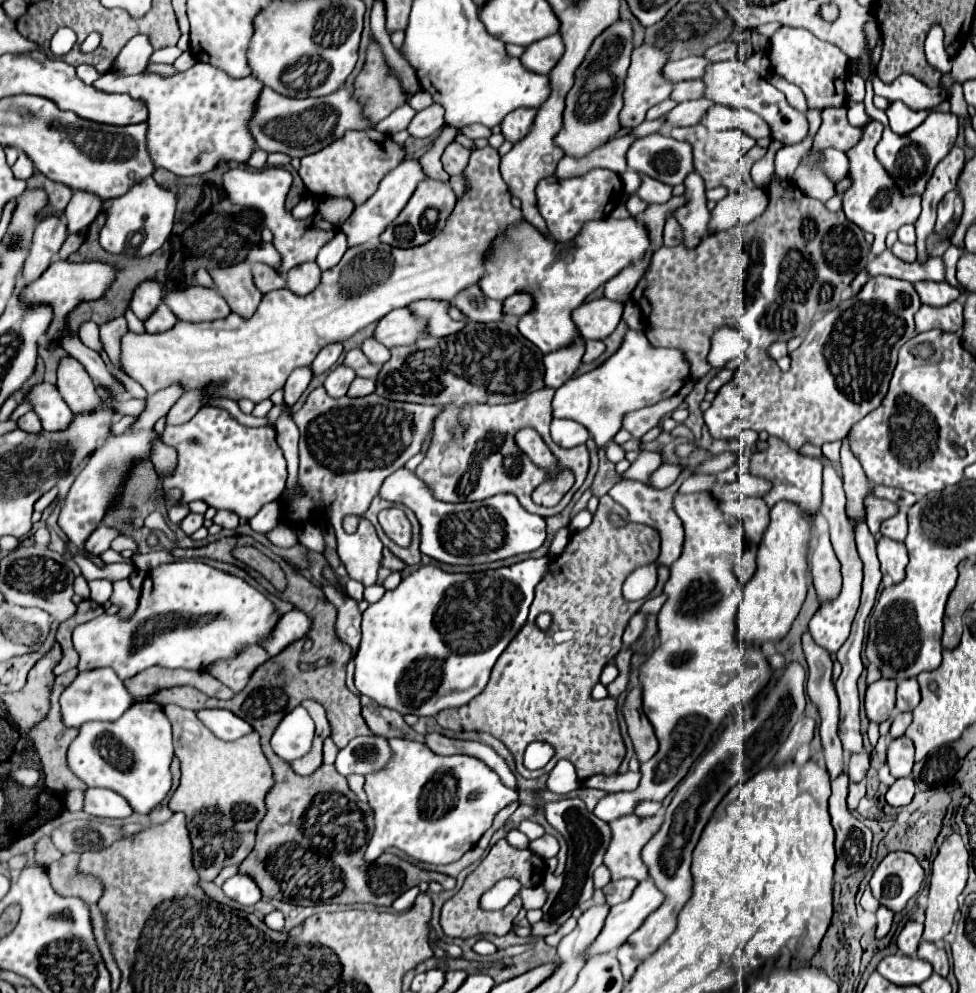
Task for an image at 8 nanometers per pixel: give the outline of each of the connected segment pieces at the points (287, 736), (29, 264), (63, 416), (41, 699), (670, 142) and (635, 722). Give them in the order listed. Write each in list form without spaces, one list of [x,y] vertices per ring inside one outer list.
[[[296,706],[284,716],[272,736],[272,750],[286,762],[306,756],[314,740],[314,722],[304,706]]]
[[[50,216],[42,222],[38,222],[32,238],[30,256],[26,258],[24,272],[16,284],[16,296],[20,290],[24,290],[28,284],[38,280],[42,272],[58,258],[58,252],[66,240],[66,222],[60,216]]]
[[[44,382],[36,388],[32,388],[32,392],[26,396],[26,400],[34,404],[34,412],[40,416],[42,426],[48,432],[66,430],[74,420],[72,418],[74,412],[60,398],[56,386],[50,386]]]
[[[54,644],[54,648],[48,654],[44,654],[30,670],[24,690],[4,696],[8,712],[22,732],[28,732],[40,720],[46,718],[50,710],[50,692],[56,678],[52,670],[60,660],[62,648],[60,644]]]
[[[658,132],[636,140],[630,146],[626,160],[628,168],[668,186],[682,184],[686,174],[694,170],[692,148],[686,142],[678,142]]]
[[[640,688],[630,690],[626,704],[624,704],[624,718],[626,718],[628,734],[632,738],[638,760],[640,762],[650,760],[658,752],[658,740],[656,740],[650,720],[646,718],[642,710],[642,690]]]

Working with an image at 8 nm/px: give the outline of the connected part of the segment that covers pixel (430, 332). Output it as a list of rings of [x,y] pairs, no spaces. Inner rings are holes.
[[[418,300],[408,304],[408,310],[416,316],[416,318],[424,318],[426,320],[426,328],[424,328],[424,336],[450,336],[456,334],[464,324],[462,322],[454,322],[448,316],[452,302],[444,302],[444,300]]]

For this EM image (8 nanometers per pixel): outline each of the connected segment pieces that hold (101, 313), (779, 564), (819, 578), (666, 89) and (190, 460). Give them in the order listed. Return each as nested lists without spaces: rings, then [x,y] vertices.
[[[222,164],[208,174],[190,176],[190,178],[180,178],[164,168],[156,170],[156,182],[160,182],[162,188],[176,194],[176,200],[178,200],[174,230],[168,242],[160,250],[156,250],[156,254],[150,254],[144,258],[118,256],[118,282],[114,284],[114,290],[110,294],[104,294],[98,300],[80,302],[66,316],[66,328],[70,334],[78,336],[80,324],[84,322],[96,322],[100,326],[102,322],[122,316],[126,308],[130,306],[134,290],[146,280],[158,282],[166,292],[184,290],[196,284],[194,276],[198,268],[216,268],[218,264],[232,266],[238,260],[242,260],[240,250],[250,250],[254,244],[262,240],[262,228],[264,228],[262,214],[254,208],[232,204],[226,198],[226,192],[222,186],[222,176],[226,170],[228,170],[228,164]]]
[[[780,500],[770,508],[770,524],[756,552],[756,572],[744,584],[744,600],[738,610],[738,634],[746,644],[780,640],[788,634],[808,592],[808,552],[814,534],[808,512],[798,504]]]
[[[828,532],[818,534],[816,548],[810,554],[810,566],[812,566],[812,578],[814,578],[818,602],[824,604],[836,598],[842,588],[842,574],[840,574],[840,562],[828,538]]]
[[[642,44],[632,52],[632,64],[628,68],[626,90],[624,90],[624,110],[620,112],[620,122],[624,122],[624,126],[632,128],[632,126],[642,124],[646,118],[646,112],[652,106],[670,98],[674,82],[662,74],[662,68],[668,62],[670,62],[670,54],[664,48],[658,48],[654,44]]]
[[[200,408],[190,422],[166,426],[162,440],[178,450],[176,472],[160,480],[162,494],[166,488],[180,488],[184,504],[204,500],[208,506],[232,510],[250,520],[264,504],[278,500],[286,486],[286,460],[276,444],[274,428],[242,426],[224,408]]]

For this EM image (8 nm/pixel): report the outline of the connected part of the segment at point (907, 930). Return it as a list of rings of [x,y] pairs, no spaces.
[[[906,922],[906,926],[902,928],[900,936],[898,936],[898,948],[906,954],[906,956],[914,956],[918,950],[922,938],[922,924],[918,922]]]

